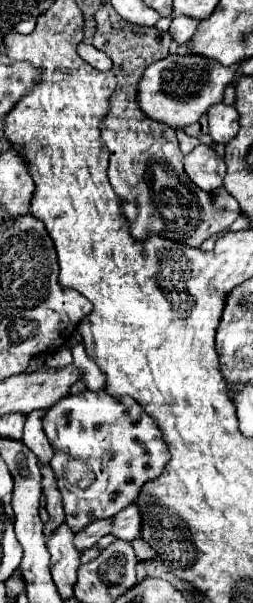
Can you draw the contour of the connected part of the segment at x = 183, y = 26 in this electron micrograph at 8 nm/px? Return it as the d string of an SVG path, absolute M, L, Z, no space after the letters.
M175 17L173 23L171 23L171 27L169 27L169 33L171 33L171 37L175 39L177 45L183 45L183 43L189 43L191 41L191 37L197 31L197 25L199 25L197 19Z

